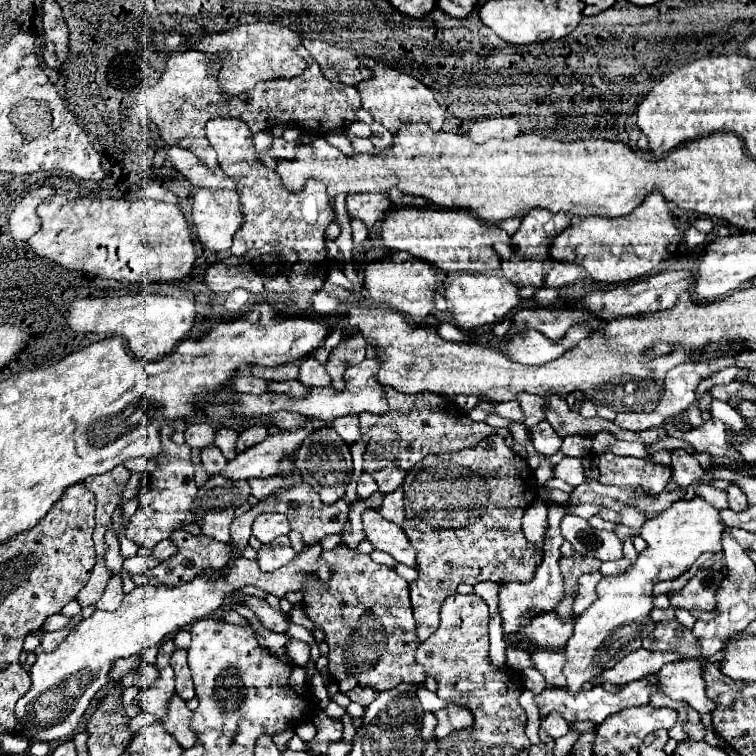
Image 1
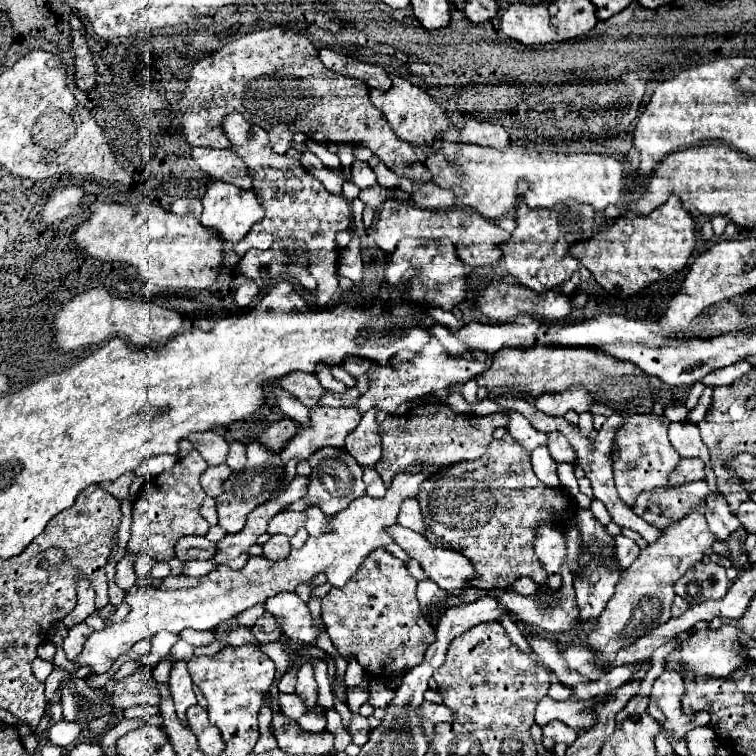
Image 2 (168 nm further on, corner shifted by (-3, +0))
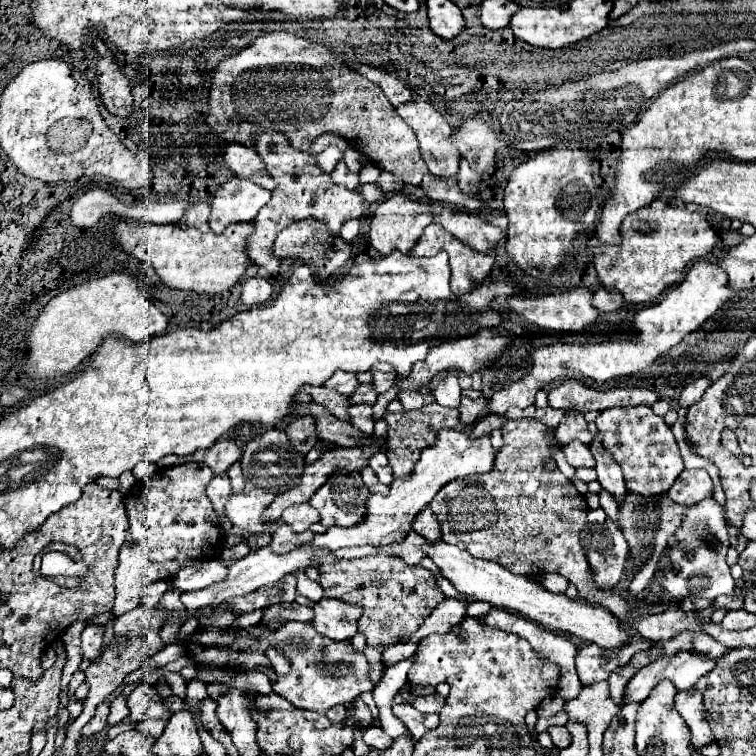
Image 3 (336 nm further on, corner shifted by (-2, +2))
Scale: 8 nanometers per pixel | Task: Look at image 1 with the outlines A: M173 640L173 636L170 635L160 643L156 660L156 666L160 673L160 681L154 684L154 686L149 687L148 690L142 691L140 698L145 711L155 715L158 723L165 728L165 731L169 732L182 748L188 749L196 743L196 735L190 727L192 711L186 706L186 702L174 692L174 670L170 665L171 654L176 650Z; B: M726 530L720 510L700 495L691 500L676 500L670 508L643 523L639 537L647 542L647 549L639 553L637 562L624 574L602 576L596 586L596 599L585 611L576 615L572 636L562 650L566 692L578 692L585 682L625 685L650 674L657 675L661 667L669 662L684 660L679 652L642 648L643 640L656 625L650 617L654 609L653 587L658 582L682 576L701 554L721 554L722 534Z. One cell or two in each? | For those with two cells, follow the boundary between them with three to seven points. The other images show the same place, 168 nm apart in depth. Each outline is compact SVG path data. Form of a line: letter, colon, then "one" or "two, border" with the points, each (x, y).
A: two, border (173, 691), (166, 703), (165, 712), (157, 720)
B: two, border (641, 647), (625, 655), (613, 667), (606, 669), (593, 683)

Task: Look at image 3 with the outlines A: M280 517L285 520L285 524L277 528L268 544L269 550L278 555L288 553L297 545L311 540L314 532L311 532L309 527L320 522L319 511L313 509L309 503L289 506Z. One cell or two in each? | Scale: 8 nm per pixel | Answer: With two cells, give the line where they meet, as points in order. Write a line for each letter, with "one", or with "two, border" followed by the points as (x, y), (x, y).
A: two, border (284, 524), (298, 532), (308, 529)

